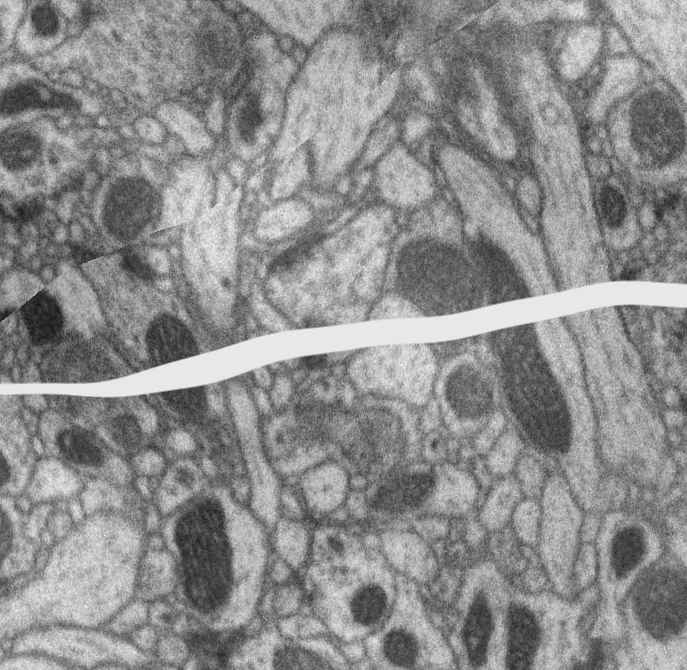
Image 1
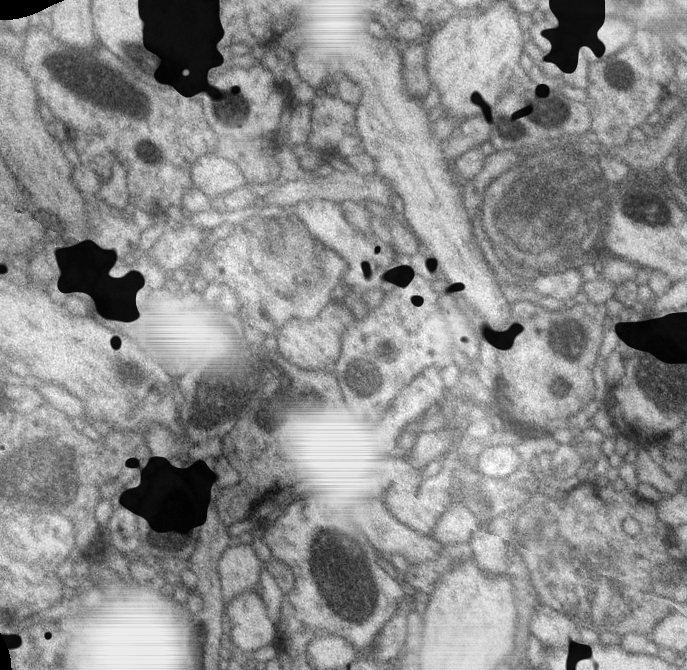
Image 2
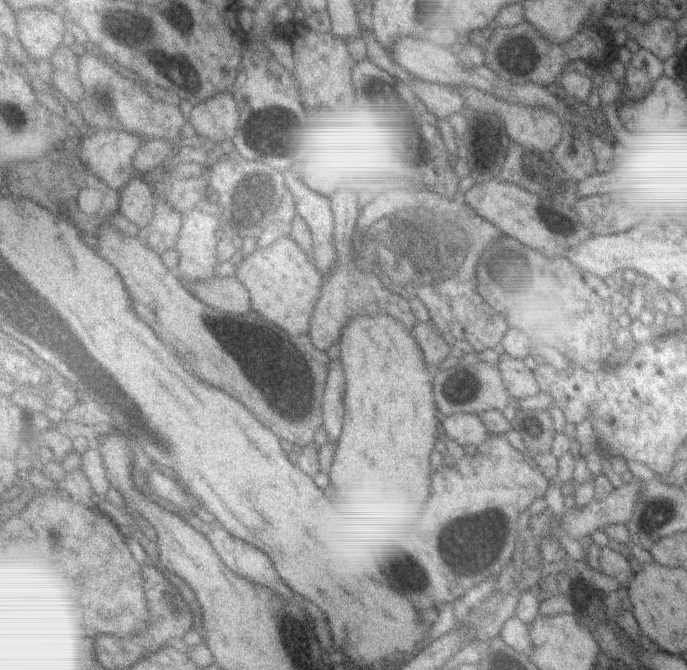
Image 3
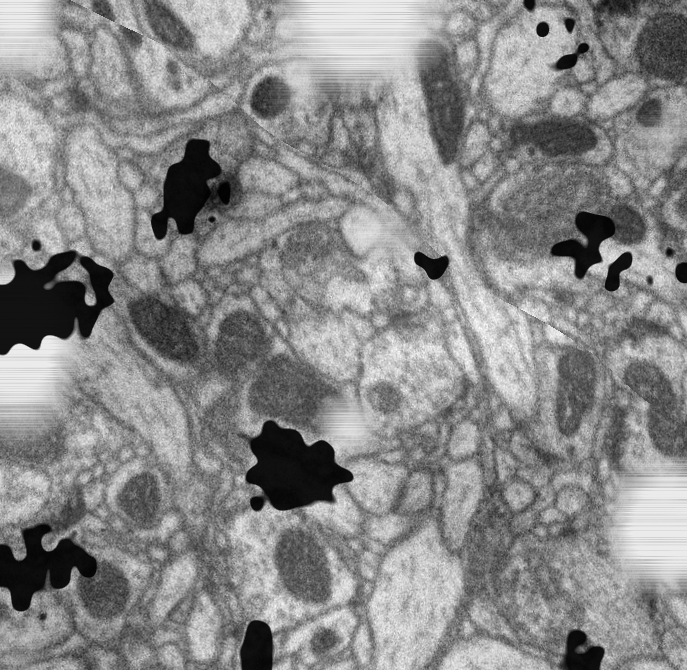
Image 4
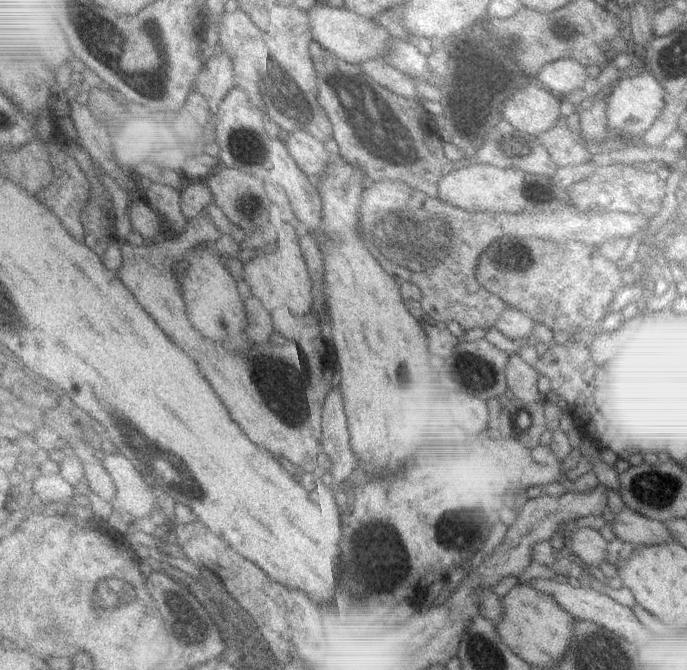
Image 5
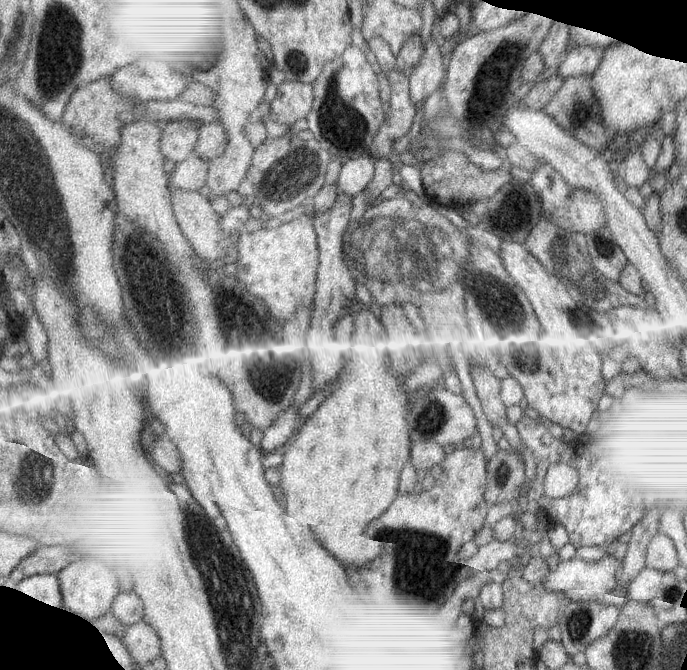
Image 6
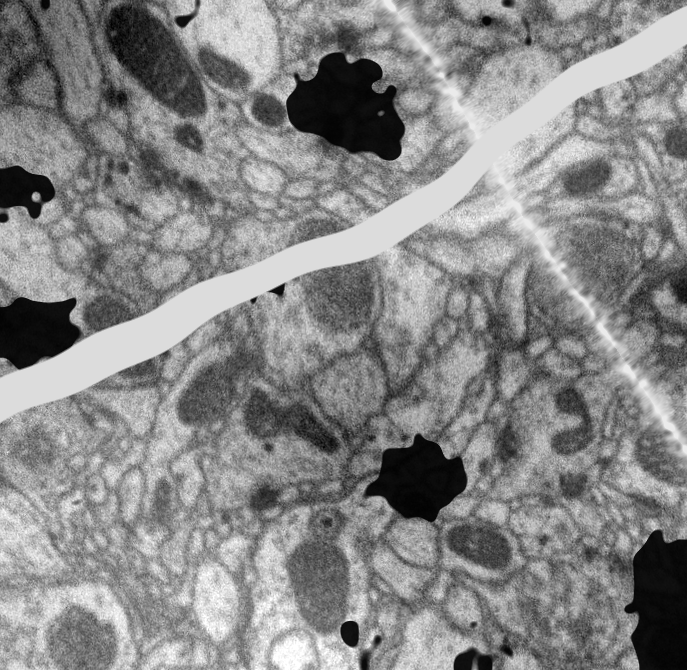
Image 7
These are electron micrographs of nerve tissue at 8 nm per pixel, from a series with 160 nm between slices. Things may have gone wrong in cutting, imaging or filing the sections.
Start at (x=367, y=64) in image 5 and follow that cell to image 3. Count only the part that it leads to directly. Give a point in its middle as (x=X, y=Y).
(x=442, y=100)

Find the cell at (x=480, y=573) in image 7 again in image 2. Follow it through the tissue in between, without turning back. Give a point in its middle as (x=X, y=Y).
(x=455, y=485)

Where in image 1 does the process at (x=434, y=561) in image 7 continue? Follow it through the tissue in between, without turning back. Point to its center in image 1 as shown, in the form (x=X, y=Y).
(x=398, y=178)

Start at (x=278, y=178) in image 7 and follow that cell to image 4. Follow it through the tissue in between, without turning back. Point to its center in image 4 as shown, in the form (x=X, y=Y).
(x=258, y=174)

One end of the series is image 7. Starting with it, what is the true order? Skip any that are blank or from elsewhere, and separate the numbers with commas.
7, 2, 4, 1, 6, 3, 5

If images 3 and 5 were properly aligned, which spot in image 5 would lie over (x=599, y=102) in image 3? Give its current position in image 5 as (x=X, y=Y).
(x=599, y=88)

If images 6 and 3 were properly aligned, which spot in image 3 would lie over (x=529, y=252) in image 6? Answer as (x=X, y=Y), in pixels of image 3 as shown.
(x=517, y=192)

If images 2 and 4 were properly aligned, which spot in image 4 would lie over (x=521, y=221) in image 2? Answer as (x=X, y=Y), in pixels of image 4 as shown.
(x=518, y=238)

